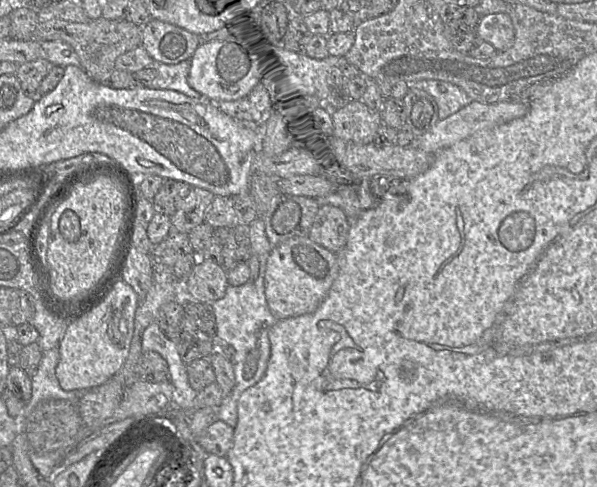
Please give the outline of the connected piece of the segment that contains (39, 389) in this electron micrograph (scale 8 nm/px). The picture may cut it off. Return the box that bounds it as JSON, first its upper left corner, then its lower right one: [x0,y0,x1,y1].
[19,347,88,422]

